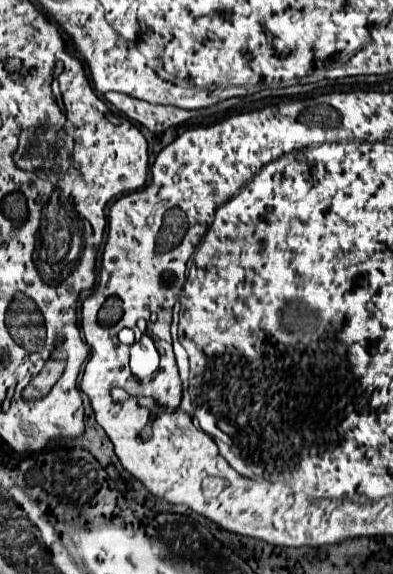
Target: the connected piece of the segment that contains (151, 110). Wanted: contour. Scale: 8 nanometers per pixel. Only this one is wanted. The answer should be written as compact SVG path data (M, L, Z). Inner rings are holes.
M106 93L104 97L118 111L122 111L130 121L140 123L142 127L150 129L152 133L162 133L172 125L178 125L188 119L196 119L202 115L202 111L186 111L186 109L178 109L178 107L152 105L152 103L122 95L122 93Z

